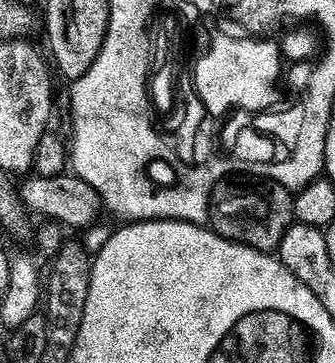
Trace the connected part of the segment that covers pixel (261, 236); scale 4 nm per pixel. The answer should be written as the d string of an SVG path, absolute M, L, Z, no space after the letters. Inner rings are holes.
M227 176L210 193L209 229L229 242L239 242L253 250L277 251L284 232L293 226L294 194L287 186L270 178Z

